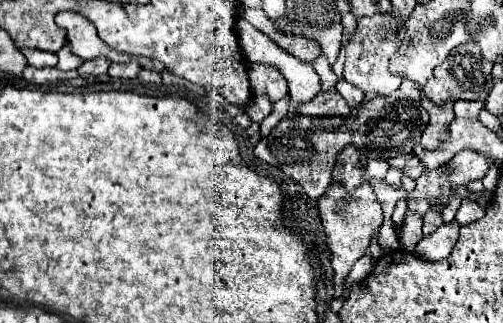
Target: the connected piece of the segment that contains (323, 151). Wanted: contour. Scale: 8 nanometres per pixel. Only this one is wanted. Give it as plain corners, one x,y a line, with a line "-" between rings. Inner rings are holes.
403,79
401,87
387,97
373,97
371,101
363,101
359,109
353,109
349,119
341,117
295,117
283,119
271,135
263,137
261,143
255,145
253,153
261,161
281,169
287,177
295,179
311,199
319,199
331,179
331,169
335,167
335,159
339,149
345,145
357,145
369,159
391,159
397,155
407,155
413,151
415,143
419,143
425,127
429,123
429,113
421,105
419,85

